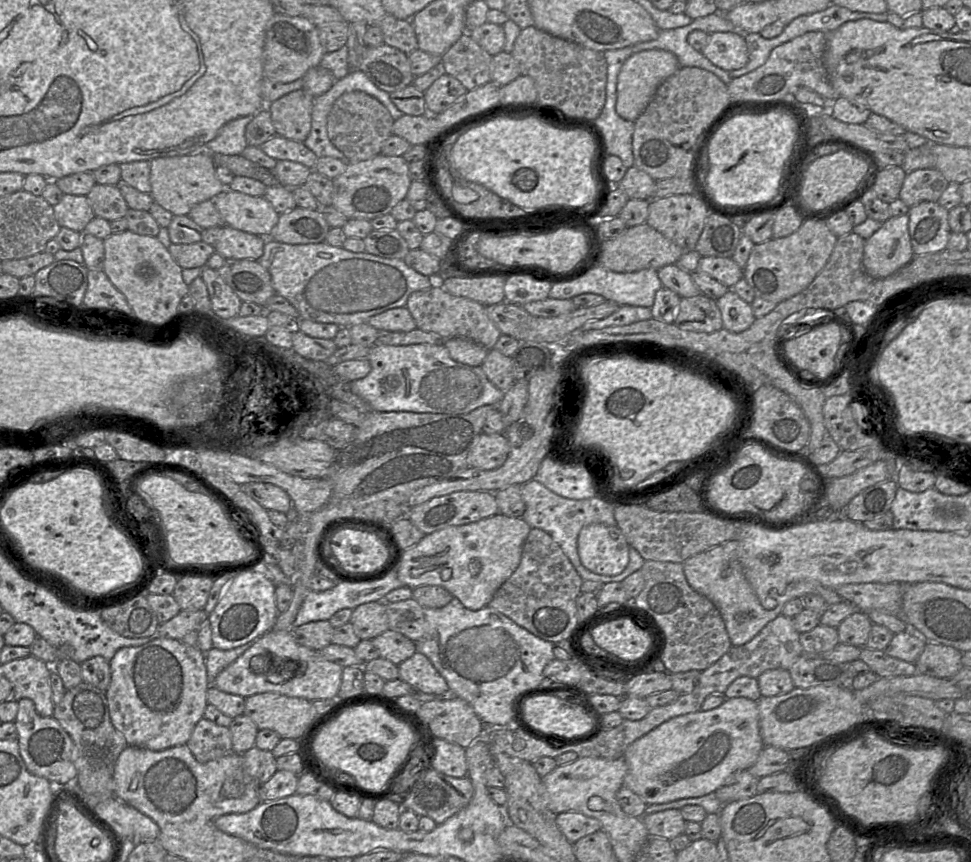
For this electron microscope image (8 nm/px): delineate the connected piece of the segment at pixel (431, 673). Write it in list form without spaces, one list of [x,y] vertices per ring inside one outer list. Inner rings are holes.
[[[416,651],[399,665],[400,678],[419,690],[436,695],[451,695],[446,680],[430,659]]]

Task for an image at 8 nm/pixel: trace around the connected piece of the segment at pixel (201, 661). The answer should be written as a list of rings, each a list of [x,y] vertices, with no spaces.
[[[157,638],[140,646],[120,648],[110,660],[110,672],[110,684],[105,691],[110,718],[128,745],[160,751],[188,742],[208,705],[209,682],[203,651],[181,640]]]

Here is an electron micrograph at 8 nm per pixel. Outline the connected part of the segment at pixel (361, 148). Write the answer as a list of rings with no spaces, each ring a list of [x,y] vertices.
[[[361,91],[344,93],[333,104],[328,115],[328,136],[345,156],[347,163],[358,163],[381,153],[384,142],[393,134],[394,119],[376,98]]]

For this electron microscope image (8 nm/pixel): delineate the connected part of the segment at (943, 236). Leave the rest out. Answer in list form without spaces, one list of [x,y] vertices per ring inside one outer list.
[[[924,201],[910,207],[909,235],[914,255],[924,255],[935,253],[947,248],[949,237],[952,233],[948,223],[949,211],[942,207],[938,202]]]

